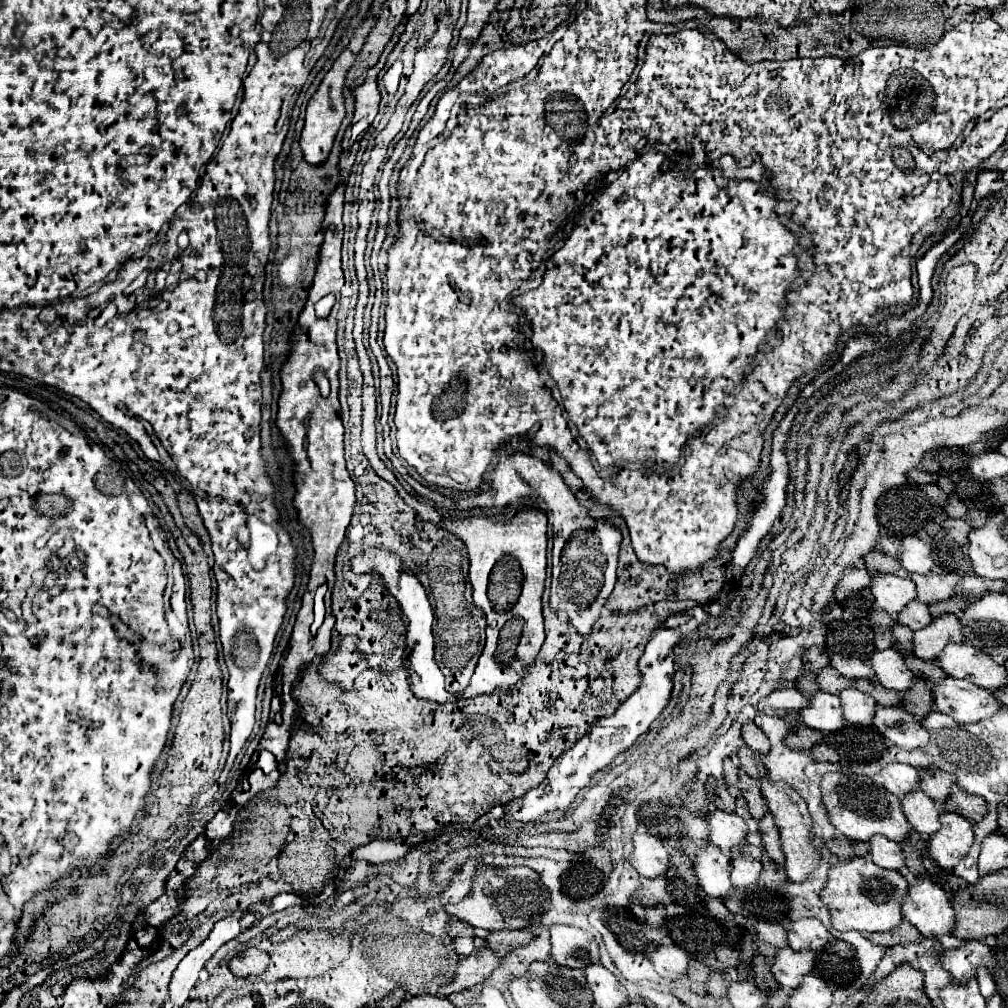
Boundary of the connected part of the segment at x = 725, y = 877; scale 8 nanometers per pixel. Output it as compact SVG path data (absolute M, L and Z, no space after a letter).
M715 845L701 847L693 859L693 869L701 889L711 897L725 897L733 885L729 879L731 863Z

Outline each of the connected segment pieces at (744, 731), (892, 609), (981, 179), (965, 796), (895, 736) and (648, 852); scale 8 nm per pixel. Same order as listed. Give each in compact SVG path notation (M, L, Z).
M747 721L741 727L741 737L753 751L759 751L763 755L769 751L769 739L765 737L765 733L753 721Z
M875 575L869 585L875 603L895 617L909 601L915 599L915 583L897 575Z
M981 171L981 173L977 175L973 197L979 201L985 198L985 195L995 193L995 191L997 191L997 181L993 181L993 175L983 175L983 171Z
M955 789L955 793L951 793L947 797L947 801L943 803L943 807L947 811L953 813L961 813L963 817L971 819L971 821L981 821L981 817L985 817L985 799L979 795L971 795L967 791Z
M877 707L873 725L893 745L903 749L917 749L929 741L929 733L923 729L919 719L903 707Z
M637 831L633 833L633 855L629 861L639 875L651 879L661 875L661 861L669 861L669 853L657 837Z

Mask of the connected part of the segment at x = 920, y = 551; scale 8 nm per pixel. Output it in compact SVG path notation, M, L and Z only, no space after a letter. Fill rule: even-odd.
M909 535L901 539L901 557L899 563L903 569L909 573L921 573L927 575L933 571L933 559L931 559L931 549L927 543L923 543L919 537Z

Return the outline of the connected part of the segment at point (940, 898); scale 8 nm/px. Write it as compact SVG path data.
M917 877L909 883L903 917L913 923L923 937L947 935L953 929L953 907L939 885L927 877Z

